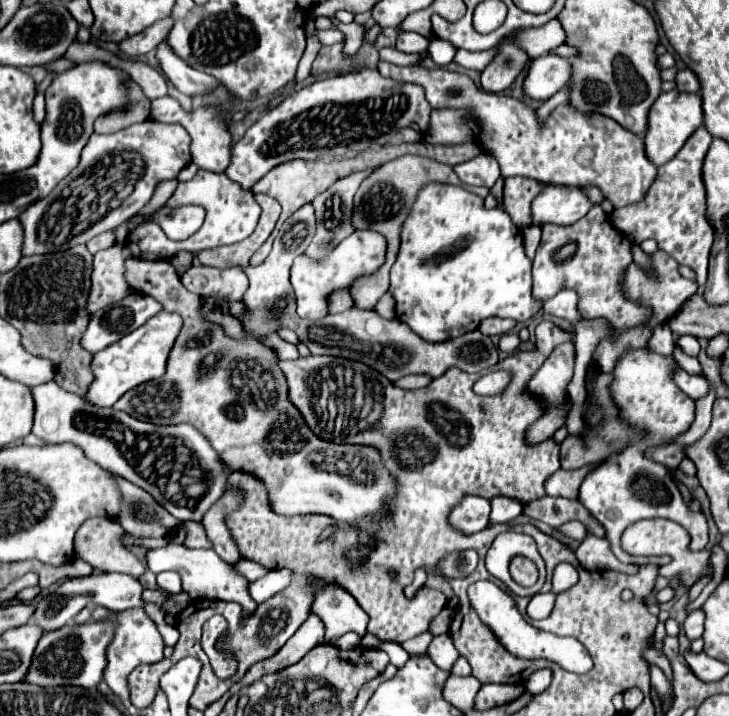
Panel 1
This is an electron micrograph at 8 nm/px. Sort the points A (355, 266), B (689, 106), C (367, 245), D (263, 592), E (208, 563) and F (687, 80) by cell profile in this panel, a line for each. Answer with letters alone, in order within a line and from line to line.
A C
B
D
E
F

